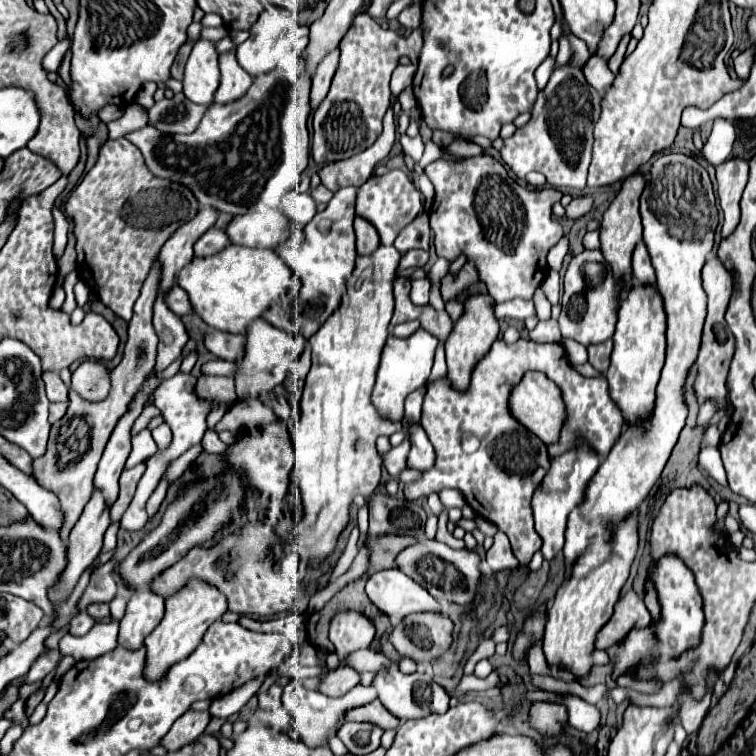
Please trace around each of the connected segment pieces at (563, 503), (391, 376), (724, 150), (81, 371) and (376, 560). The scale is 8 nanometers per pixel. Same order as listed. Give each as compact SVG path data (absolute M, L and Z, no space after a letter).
M580 446L576 450L568 450L566 454L552 458L552 468L544 476L542 484L538 486L538 490L534 492L534 498L532 498L536 532L540 534L540 538L544 542L542 554L546 560L552 560L562 550L568 512L572 512L572 508L578 508L584 502L588 480L592 480L598 466L600 466L600 458L586 446Z
M422 327L408 338L388 336L386 346L382 350L376 386L372 392L372 402L380 410L382 416L388 416L390 420L402 420L406 396L410 392L422 388L430 376L432 362L434 362L434 348L437 345L438 340Z
M722 118L714 120L712 134L708 136L708 140L702 148L704 158L714 166L722 164L724 160L728 160L732 156L734 140L736 140L736 128L730 122L722 120Z
M84 360L72 372L72 390L84 400L104 400L110 392L110 368L100 360Z
M380 536L380 538L374 538L372 546L370 546L372 556L370 556L368 574L378 572L378 570L386 570L386 568L396 568L396 552L402 552L404 548L408 548L408 544L416 544L416 538L412 538L412 536Z

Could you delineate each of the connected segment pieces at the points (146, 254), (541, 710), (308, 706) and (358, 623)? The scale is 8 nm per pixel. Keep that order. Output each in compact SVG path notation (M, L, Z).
M126 138L106 140L98 162L70 194L66 216L74 220L78 276L122 320L132 318L134 302L148 278L152 260L158 258L164 240L196 216L198 200L190 188L156 178L144 164L140 150Z
M534 702L530 708L530 726L540 734L558 734L562 732L562 722L566 722L566 708L562 704Z
M290 680L284 686L284 694L282 694L282 704L286 706L286 710L290 712L292 720L294 720L294 728L300 734L300 738L304 738L308 748L320 748L326 746L330 742L330 738L336 736L340 722L344 718L344 712L348 712L348 708L358 708L360 704L370 704L372 700L376 700L376 688L372 686L356 686L352 688L348 694L340 696L340 698L330 698L322 692L316 690L306 690L302 686L300 680Z
M340 612L330 624L330 640L344 664L352 652L370 648L374 640L374 624L358 612Z

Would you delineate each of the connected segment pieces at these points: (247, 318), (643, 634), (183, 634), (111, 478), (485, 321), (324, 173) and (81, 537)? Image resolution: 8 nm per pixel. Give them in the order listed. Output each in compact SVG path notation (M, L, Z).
M230 244L222 252L208 258L194 258L178 274L178 286L182 286L188 292L194 312L200 314L200 318L208 326L222 332L230 332L230 334L248 334L250 324L262 318L266 310L270 310L284 294L288 294L288 290L292 288L292 282L294 282L292 270L284 264L284 260L280 260L280 256L276 256L274 250L248 248L248 246L238 246L238 244Z
M664 556L656 564L656 568L650 570L650 576L658 590L658 600L662 606L662 622L658 626L650 624L648 628L636 628L628 634L628 638L620 644L620 648L616 652L616 662L614 662L614 672L612 672L614 678L624 674L628 668L638 666L640 662L650 660L652 656L676 658L700 642L700 630L704 624L702 598L694 584L694 576L686 568L686 564L676 556Z
M196 578L188 580L186 588L180 588L172 596L168 596L164 620L144 640L146 642L144 644L146 646L144 674L150 680L160 680L174 662L184 660L188 654L192 654L196 650L196 646L200 644L208 626L212 622L220 620L226 612L228 612L228 600L218 588L212 588L212 584L208 584L204 580L196 580Z
M156 370L156 380L148 380L148 384L144 384L144 396L140 396L140 400L136 400L136 404L132 404L132 408L128 408L128 412L118 420L118 424L108 440L108 446L104 450L104 456L98 464L98 472L94 478L94 486L98 490L102 490L106 502L114 502L118 498L118 480L120 480L120 474L122 474L124 464L132 450L130 432L134 426L134 420L142 414L146 402L150 400L152 392L160 386L160 382L162 382L162 378L160 378L160 372Z
M472 296L464 304L464 316L456 322L448 344L446 344L446 362L448 362L448 380L456 390L468 390L472 368L488 354L488 348L498 338L498 320L494 318L494 300L490 296Z
M390 107L384 116L384 132L372 144L372 148L368 148L348 160L332 162L332 164L320 168L318 174L322 178L322 184L332 192L336 192L344 186L362 186L370 178L374 168L386 160L386 156L392 150L394 140L396 140L396 124L394 124L394 116L392 116Z
M100 492L92 494L92 500L86 504L80 520L76 522L76 526L70 532L68 538L68 568L64 570L60 582L50 590L50 600L56 604L56 608L62 606L62 602L66 602L66 598L70 596L70 592L74 590L80 574L96 560L96 556L102 550L102 540L104 540L104 532L110 526L110 508L112 504L104 504L104 500L100 500Z

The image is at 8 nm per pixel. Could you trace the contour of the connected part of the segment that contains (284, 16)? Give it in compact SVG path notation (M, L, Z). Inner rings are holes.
M268 6L260 18L256 20L256 24L250 28L250 38L246 42L242 42L238 48L236 48L236 60L238 64L250 74L250 76L260 76L264 72L270 72L276 68L276 60L284 58L286 52L290 50L292 46L292 38L296 34L296 20L292 18L290 12L282 10L282 8L276 8L276 6Z

